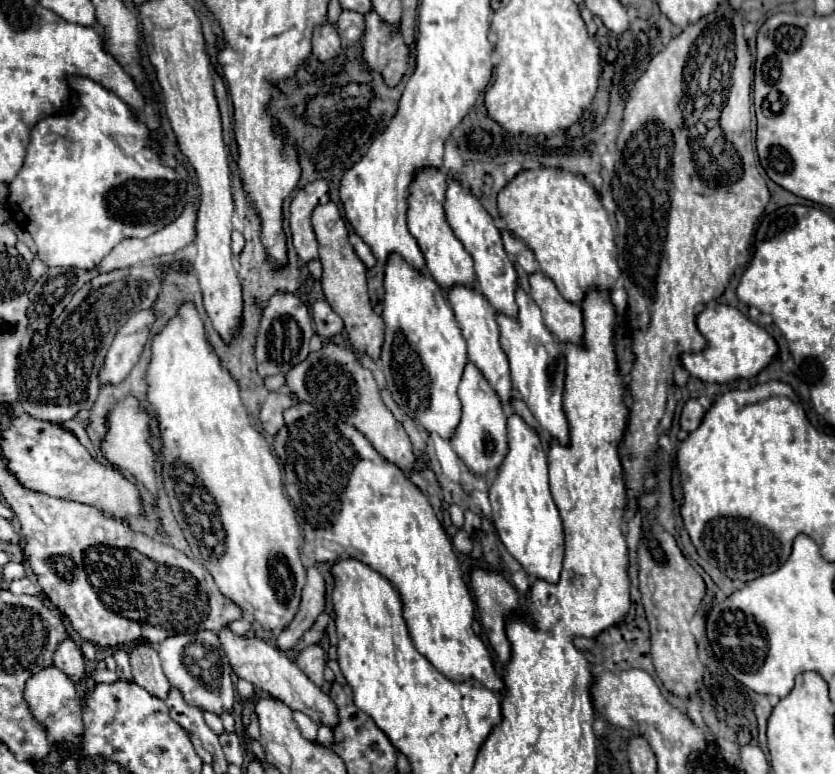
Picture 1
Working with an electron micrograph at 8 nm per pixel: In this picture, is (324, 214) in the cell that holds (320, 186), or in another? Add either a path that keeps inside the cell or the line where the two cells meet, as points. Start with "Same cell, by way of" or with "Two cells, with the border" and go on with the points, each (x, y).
Two cells, with the border (317, 261), (319, 258), (318, 243), (315, 237), (315, 232), (313, 231), (311, 215), (315, 207), (327, 204), (330, 201)

